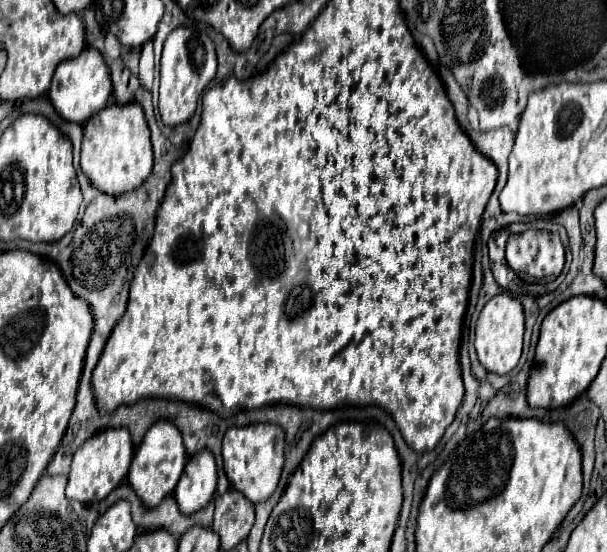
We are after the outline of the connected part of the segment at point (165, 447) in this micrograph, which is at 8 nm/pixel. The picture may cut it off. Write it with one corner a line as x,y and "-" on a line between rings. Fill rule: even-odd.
169,420
155,422
145,434
141,446
137,448
129,474
127,474
131,488
135,490
137,498
141,500
145,508
155,508
165,496
171,496
185,468
185,462
187,462
187,452
185,452
183,438
179,436
179,430
175,428
175,424
171,424

